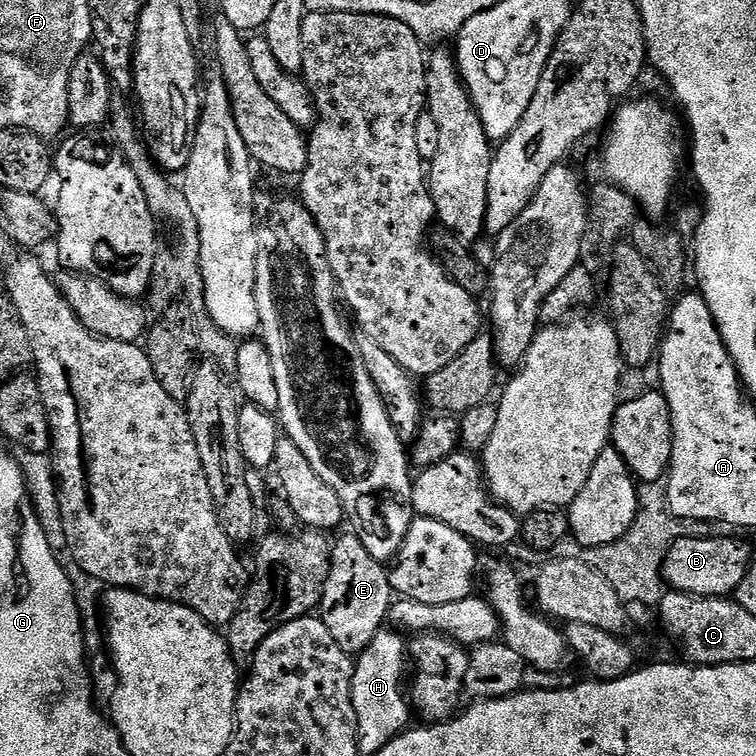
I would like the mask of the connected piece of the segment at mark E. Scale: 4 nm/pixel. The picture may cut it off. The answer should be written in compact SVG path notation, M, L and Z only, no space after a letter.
M347 534L332 545L332 561L328 567L328 575L324 578L324 591L320 593L318 618L330 630L330 638L342 646L350 654L359 654L374 642L374 638L385 627L394 603L394 593L388 587L388 572L385 565L379 564L370 554L366 554L366 546L355 534Z

